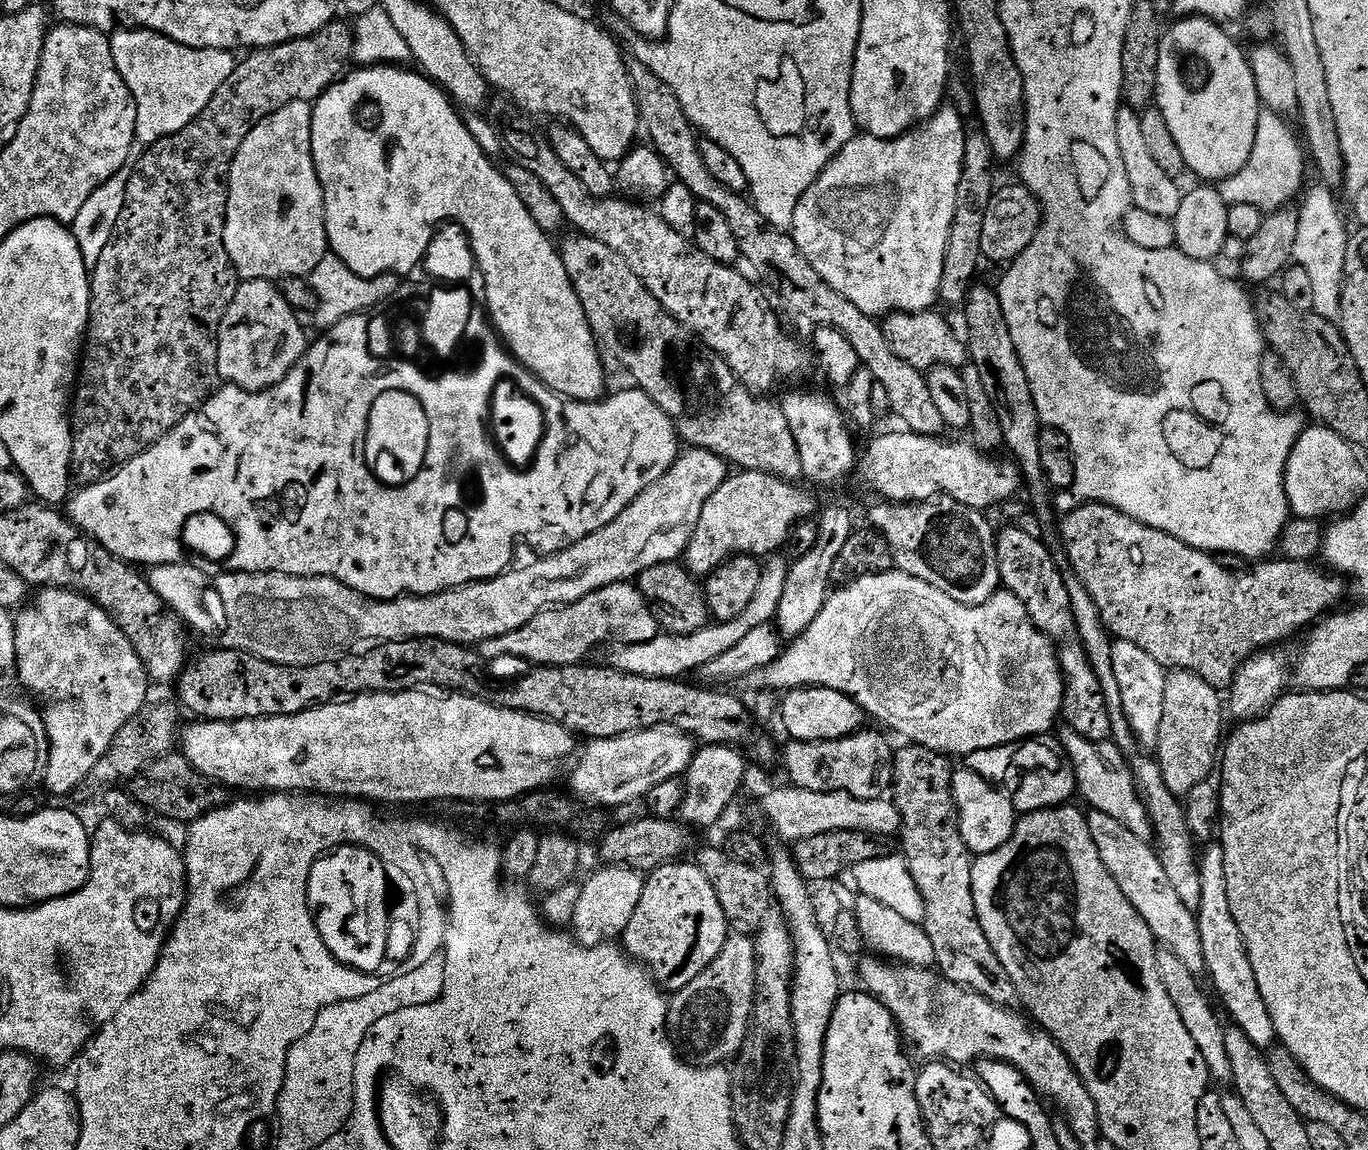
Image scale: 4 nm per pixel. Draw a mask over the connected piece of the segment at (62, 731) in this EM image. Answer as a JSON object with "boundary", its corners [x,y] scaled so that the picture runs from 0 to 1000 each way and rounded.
{"boundary":[[[30,510],[27,515],[29,516],[27,518],[26,516],[23,519],[22,523],[18,524],[10,536],[12,557],[10,581],[11,583],[15,583],[15,593],[22,601],[27,602],[28,604],[33,605],[36,609],[36,612],[31,616],[32,630],[35,639],[35,665],[32,670],[31,682],[36,690],[38,688],[41,692],[50,694],[54,685],[66,673],[66,670],[69,670],[69,664],[72,663],[72,659],[75,659],[75,656],[77,656],[77,652],[80,652],[80,645],[83,645],[83,638],[86,638],[86,635],[89,635],[89,631],[92,631],[92,628],[95,628],[95,624],[98,624],[98,621],[103,619],[109,611],[108,597],[110,597],[110,592],[108,584],[104,577],[104,572],[101,572],[101,565],[98,565],[98,562],[95,560],[95,555],[92,555],[92,551],[89,551],[89,548],[85,543],[83,537],[77,529],[72,527],[69,522],[64,521],[61,516],[53,515],[52,511]]]}

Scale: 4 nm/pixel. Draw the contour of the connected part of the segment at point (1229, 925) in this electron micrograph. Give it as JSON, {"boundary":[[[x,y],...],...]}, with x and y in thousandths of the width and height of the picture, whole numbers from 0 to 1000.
{"boundary":[[[886,732],[879,738],[876,745],[879,783],[876,794],[877,811],[879,812],[879,828],[882,833],[882,849],[886,851],[889,858],[888,865],[892,865],[891,872],[895,872],[894,879],[901,883],[900,890],[906,893],[912,900],[914,906],[917,906],[922,913],[927,913],[933,907],[931,885],[928,885],[928,878],[925,878],[925,871],[923,871],[923,861],[920,861],[920,850],[917,850],[917,840],[914,840],[912,827],[909,822],[908,812],[905,809],[905,802],[902,802],[902,794],[899,791],[899,777],[896,777],[896,750],[895,749],[895,737],[891,732]]]}

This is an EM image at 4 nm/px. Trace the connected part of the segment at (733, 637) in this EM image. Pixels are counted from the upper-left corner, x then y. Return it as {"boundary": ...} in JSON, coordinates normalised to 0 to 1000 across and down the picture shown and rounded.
{"boundary":[[[570,482],[565,483],[561,488],[562,490],[558,491],[557,506],[554,506],[554,514],[551,517],[551,521],[548,523],[548,527],[545,527],[545,530],[542,530],[539,537],[530,543],[518,541],[515,546],[507,551],[499,551],[498,553],[481,551],[475,555],[475,558],[451,563],[450,568],[446,574],[447,580],[455,583],[458,586],[466,586],[472,590],[484,590],[485,591],[500,590],[502,589],[502,584],[511,585],[516,579],[516,576],[522,576],[522,572],[531,569],[531,565],[534,565],[542,555],[545,555],[548,548],[552,548],[553,545],[558,543],[564,543],[567,540],[577,493],[577,488],[573,488],[572,484],[572,483]]]}

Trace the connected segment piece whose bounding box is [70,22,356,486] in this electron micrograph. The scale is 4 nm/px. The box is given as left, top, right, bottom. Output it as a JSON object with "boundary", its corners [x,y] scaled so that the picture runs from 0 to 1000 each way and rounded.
{"boundary":[[[243,19],[239,21],[235,28],[230,28],[228,31],[221,31],[220,35],[210,35],[208,38],[201,38],[199,42],[192,42],[185,44],[179,52],[173,55],[171,64],[162,71],[159,82],[154,85],[151,96],[145,99],[145,103],[139,110],[136,110],[130,117],[118,120],[115,124],[110,126],[108,132],[102,140],[100,138],[99,150],[93,154],[94,164],[91,170],[91,182],[86,190],[85,203],[80,207],[77,217],[75,217],[75,224],[67,234],[67,262],[66,263],[66,277],[64,277],[64,288],[63,298],[60,303],[60,312],[57,317],[57,333],[54,337],[54,347],[51,352],[53,363],[53,412],[52,417],[56,417],[56,422],[64,423],[71,421],[77,414],[83,411],[86,407],[90,407],[101,395],[104,395],[110,386],[115,386],[118,380],[124,377],[127,370],[130,370],[139,359],[143,358],[150,348],[155,345],[159,335],[162,333],[159,325],[159,287],[162,283],[162,277],[167,269],[167,263],[171,259],[174,250],[173,232],[167,223],[167,218],[164,213],[164,194],[167,185],[167,156],[171,137],[180,123],[180,117],[186,113],[197,99],[206,96],[206,92],[212,92],[216,87],[224,87],[230,89],[236,80],[241,78],[248,70],[254,65],[259,56],[260,47],[260,30],[257,20],[249,21]]]}

